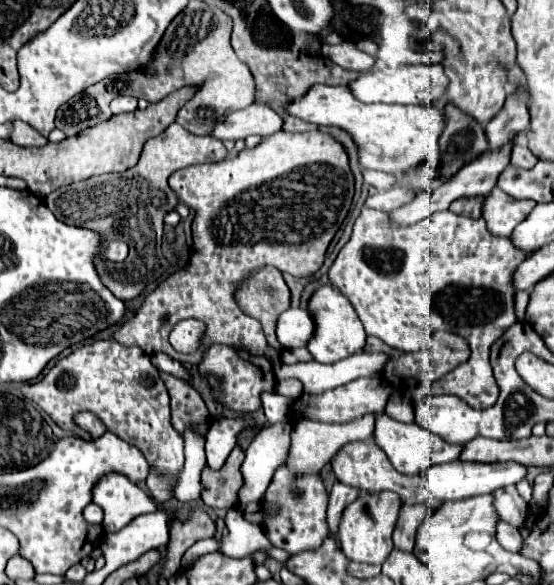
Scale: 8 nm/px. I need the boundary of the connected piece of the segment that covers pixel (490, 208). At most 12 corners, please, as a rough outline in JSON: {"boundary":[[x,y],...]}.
{"boundary":[[491,190],[481,216],[493,236],[509,236],[533,206]]}

